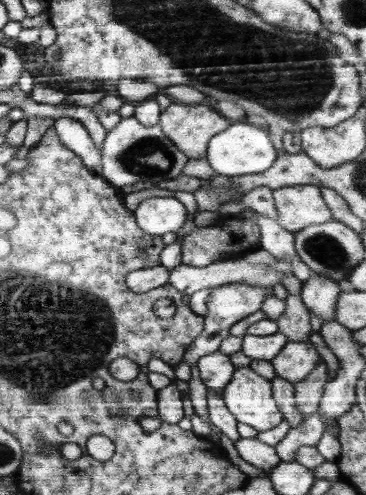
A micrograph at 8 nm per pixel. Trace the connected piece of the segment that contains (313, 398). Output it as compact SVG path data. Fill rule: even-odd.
M321 360L319 366L311 371L306 379L293 384L296 402L298 402L300 413L304 414L305 419L309 415L317 413L327 381L327 366L324 360Z

